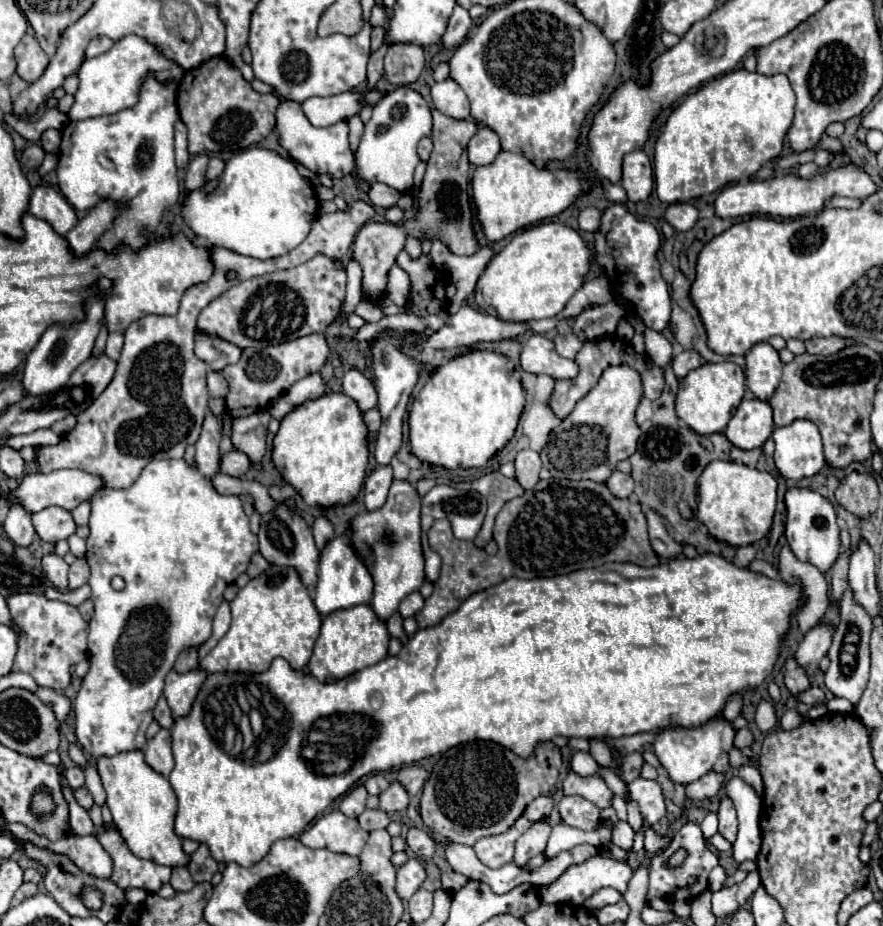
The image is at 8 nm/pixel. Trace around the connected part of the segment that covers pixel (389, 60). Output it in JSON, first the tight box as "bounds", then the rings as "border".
{"bounds":[384,44,424,86],"border":[[[390,44],[384,58],[386,78],[394,86],[406,86],[406,82],[416,82],[424,68],[424,50],[416,44]]]}

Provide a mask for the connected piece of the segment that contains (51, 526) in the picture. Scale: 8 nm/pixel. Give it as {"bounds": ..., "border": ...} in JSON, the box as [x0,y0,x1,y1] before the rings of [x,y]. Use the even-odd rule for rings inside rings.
{"bounds":[32,506,76,544],"border":[[[56,506],[44,508],[42,512],[32,514],[32,524],[40,540],[52,542],[52,544],[58,540],[66,540],[70,534],[76,532],[76,524],[70,512]]]}

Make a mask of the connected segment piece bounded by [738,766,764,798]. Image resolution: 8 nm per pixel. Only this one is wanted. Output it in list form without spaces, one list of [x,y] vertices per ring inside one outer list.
[[[742,766],[738,770],[738,776],[742,780],[746,780],[746,784],[750,784],[750,788],[754,788],[754,792],[762,798],[762,792],[764,792],[764,788],[762,788],[762,776],[760,776],[760,772],[754,766]]]

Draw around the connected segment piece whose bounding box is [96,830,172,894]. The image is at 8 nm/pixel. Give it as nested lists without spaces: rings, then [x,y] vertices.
[[[110,830],[110,832],[96,832],[96,838],[100,840],[100,844],[104,846],[104,850],[112,856],[114,860],[114,872],[112,872],[112,880],[122,888],[142,888],[150,894],[158,892],[164,884],[170,882],[170,872],[172,868],[168,866],[160,866],[156,862],[150,860],[142,860],[138,856],[134,856],[128,848],[128,844],[122,840],[118,830]]]

